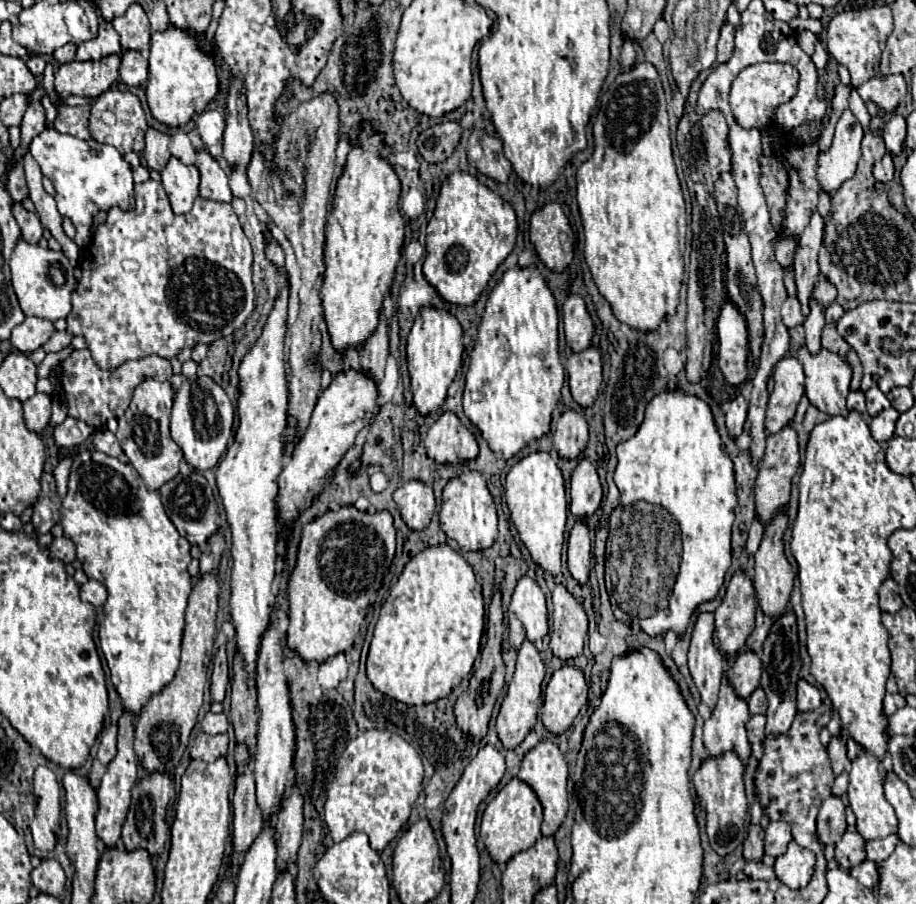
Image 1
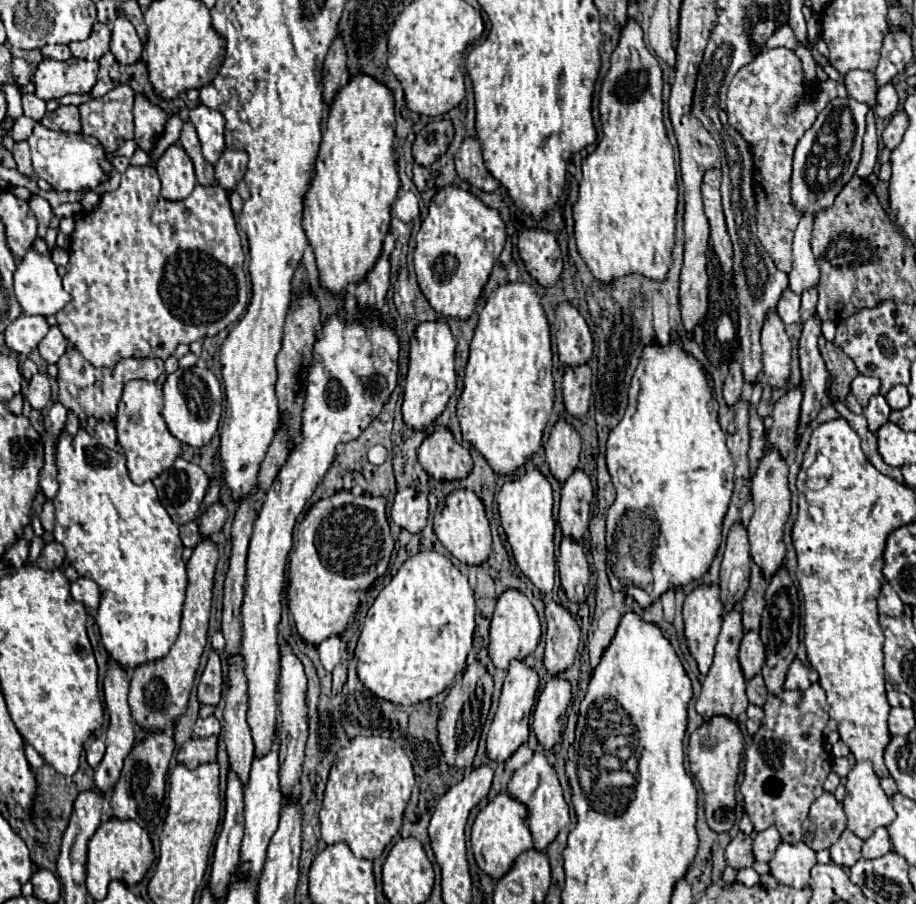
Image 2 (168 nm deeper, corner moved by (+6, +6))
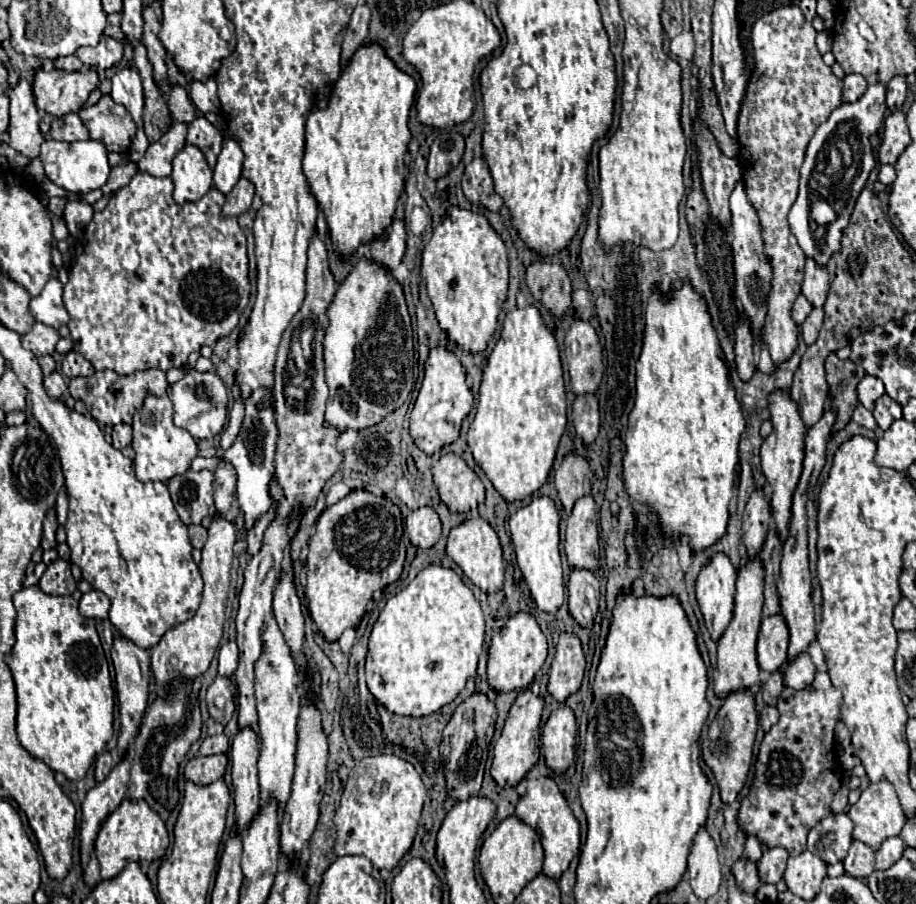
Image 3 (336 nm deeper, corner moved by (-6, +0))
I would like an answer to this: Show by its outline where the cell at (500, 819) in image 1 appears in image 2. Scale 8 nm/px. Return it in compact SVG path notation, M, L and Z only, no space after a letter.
M500 793L494 801L490 801L476 817L470 833L470 847L478 867L492 879L504 877L508 869L514 865L516 857L534 847L532 833L528 827L528 811L522 803L512 799L508 793Z

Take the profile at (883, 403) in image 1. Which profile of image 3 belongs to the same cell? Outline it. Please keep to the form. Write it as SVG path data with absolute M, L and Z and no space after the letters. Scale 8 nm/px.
M866 375L860 383L858 383L858 401L866 407L866 409L874 409L876 399L880 399L884 395L884 383L878 377Z

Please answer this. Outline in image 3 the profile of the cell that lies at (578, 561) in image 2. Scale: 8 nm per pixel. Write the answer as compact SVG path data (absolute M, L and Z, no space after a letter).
M572 569L568 581L568 607L572 617L582 625L590 627L598 613L600 581L588 569Z

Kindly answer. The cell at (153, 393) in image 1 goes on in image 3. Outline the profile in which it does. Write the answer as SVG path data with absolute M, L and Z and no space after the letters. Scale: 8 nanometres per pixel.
M148 395L144 399L144 405L134 413L132 427L134 427L132 447L136 451L136 457L134 457L136 477L144 483L168 481L176 475L182 475L198 455L196 441L190 437L190 433L184 429L178 429L172 423L172 401L168 397Z

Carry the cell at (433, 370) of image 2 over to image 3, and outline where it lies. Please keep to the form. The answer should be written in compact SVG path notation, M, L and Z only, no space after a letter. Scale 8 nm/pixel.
M434 347L424 365L424 381L410 415L410 435L414 443L428 455L434 455L444 445L458 439L462 419L470 413L474 395L466 385L466 373L460 359L446 347Z

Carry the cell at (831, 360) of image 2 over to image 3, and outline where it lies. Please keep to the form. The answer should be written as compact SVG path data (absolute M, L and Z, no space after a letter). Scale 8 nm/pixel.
M830 353L826 359L826 373L828 373L830 391L832 391L832 405L838 409L832 431L838 431L846 427L846 423L852 419L852 411L858 405L856 387L866 373L862 367L854 365L850 359L842 361L834 353Z

